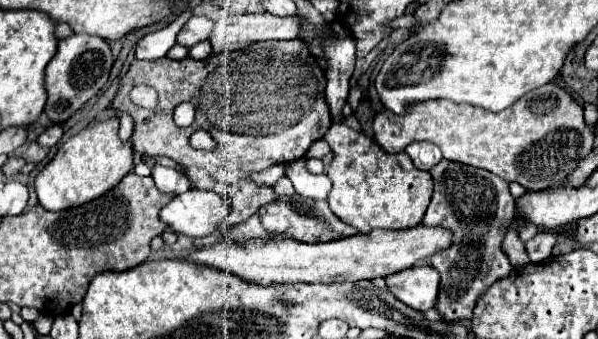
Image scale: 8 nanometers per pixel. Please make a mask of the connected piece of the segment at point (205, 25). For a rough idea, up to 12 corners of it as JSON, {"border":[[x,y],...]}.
{"border":[[191,16],[177,34],[185,48],[207,40],[215,22]]}

